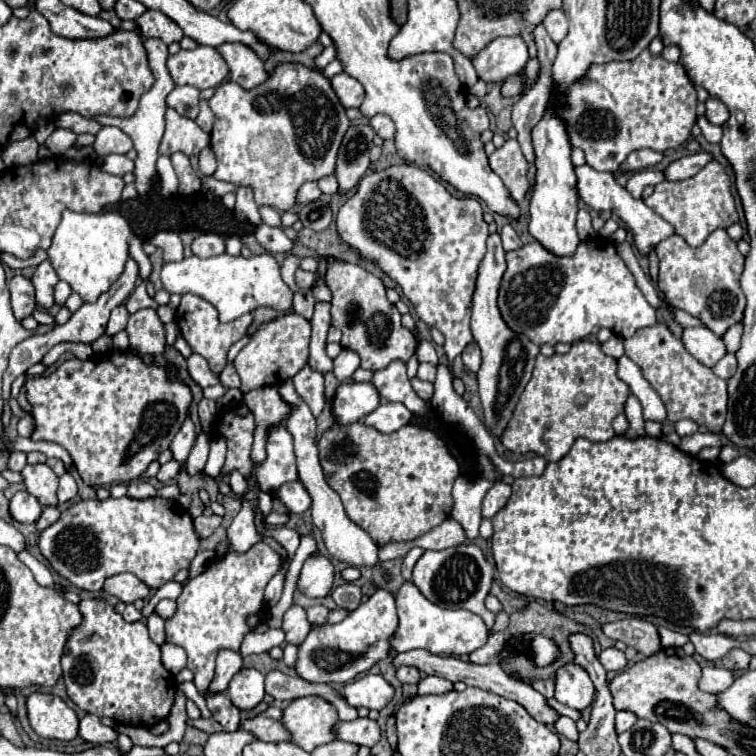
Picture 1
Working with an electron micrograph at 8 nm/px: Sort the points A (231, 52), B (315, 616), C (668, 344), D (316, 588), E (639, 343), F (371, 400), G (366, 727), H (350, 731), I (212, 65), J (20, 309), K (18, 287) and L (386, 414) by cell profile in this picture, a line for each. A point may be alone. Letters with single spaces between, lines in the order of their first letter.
A
B
C E
D
F
G H
I
J K
L

